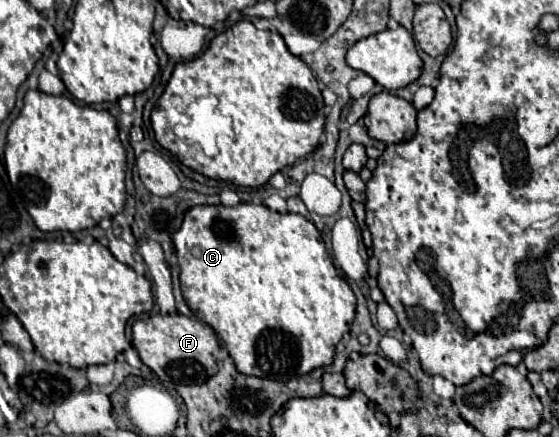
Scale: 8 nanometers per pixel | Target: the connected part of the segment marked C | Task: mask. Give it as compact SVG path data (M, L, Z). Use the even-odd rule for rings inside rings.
M241 202L239 206L233 206L233 208L227 208L227 206L193 206L185 214L181 228L171 236L171 240L173 240L175 252L177 252L177 260L179 260L179 282L181 282L181 292L183 292L187 306L191 308L191 312L195 314L197 320L209 324L215 330L215 334L225 342L225 348L229 350L229 354L235 360L235 366L241 374L287 382L291 378L299 378L303 374L309 374L315 368L329 366L333 362L335 346L341 342L343 334L349 332L349 328L355 320L355 294L353 294L351 286L347 284L347 280L337 272L333 258L331 258L325 242L321 240L319 230L305 216L293 214L293 212L279 214L279 212L273 212L265 204L259 204L259 202Z

